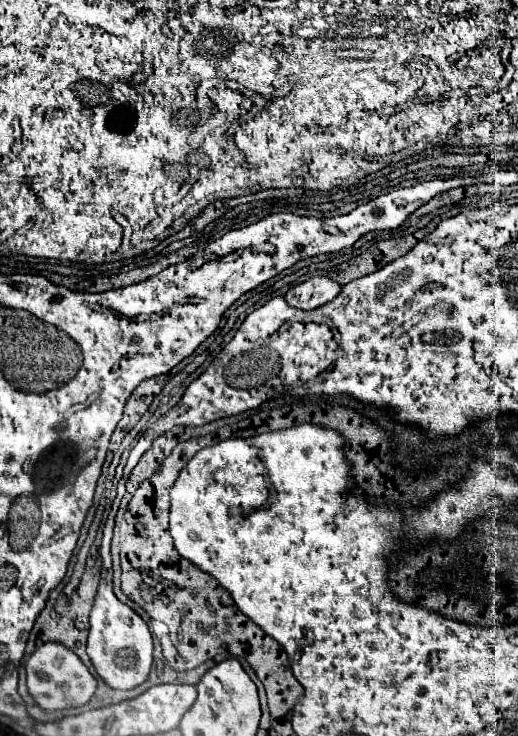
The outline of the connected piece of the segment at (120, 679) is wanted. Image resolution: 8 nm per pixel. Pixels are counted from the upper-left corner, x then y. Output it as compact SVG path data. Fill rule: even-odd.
M107 519L103 529L103 543L101 543L101 559L103 559L103 579L105 583L99 583L99 591L95 597L95 605L91 609L91 625L87 635L87 655L95 667L95 673L111 687L111 689L133 689L139 687L149 677L149 669L153 663L153 639L147 623L127 605L123 605L111 585L111 545L113 537L113 519Z

